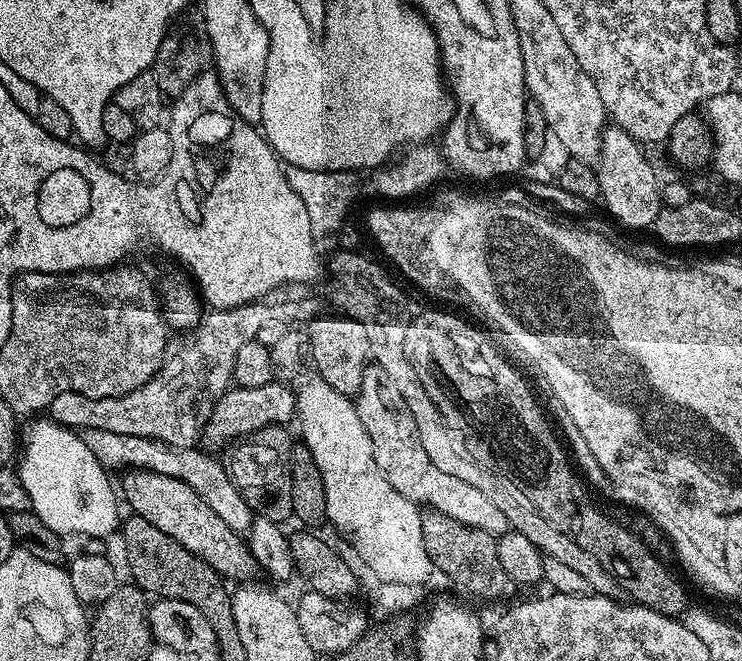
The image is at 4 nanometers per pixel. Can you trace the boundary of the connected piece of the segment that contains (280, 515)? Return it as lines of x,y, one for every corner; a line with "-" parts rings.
272,424
250,433
233,447
226,459
226,467
234,486
246,498
256,516
270,518
270,522
283,525
284,520
293,519
294,498
290,498
290,454
294,437
287,427

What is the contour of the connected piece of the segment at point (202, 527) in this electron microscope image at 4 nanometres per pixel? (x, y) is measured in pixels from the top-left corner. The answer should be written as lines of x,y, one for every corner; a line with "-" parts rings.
145,468
128,470
123,473
123,503
132,507
135,515
146,518
150,526
158,526
162,534
170,534
178,546
186,546
190,554
205,560
225,581
252,582
257,579
258,569
252,551
248,548
247,539
241,533
230,530
186,482
178,482
178,478
166,478
166,474
154,474

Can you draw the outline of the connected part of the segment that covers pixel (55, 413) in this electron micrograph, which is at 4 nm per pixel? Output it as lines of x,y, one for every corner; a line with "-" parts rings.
284,300
271,308
268,302
243,304
237,308
217,308
208,310
200,317
200,323
187,333
180,345
173,347
164,357
164,365
138,390
118,398
90,398
86,394
67,392
58,394
54,402
48,405
46,412
52,420
73,430
110,430
110,434
134,434
151,440
161,440
175,448
191,448
201,439
202,426
211,417
212,408
229,390
233,383
232,371
238,359
238,349
246,342
256,339
258,330
267,323
278,322
289,326
295,320
307,322
321,315
322,308
316,300

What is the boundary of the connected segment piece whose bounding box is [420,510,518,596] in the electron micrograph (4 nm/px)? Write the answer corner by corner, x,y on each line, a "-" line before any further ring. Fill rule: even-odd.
420,512
420,542
430,554
432,567
437,573
449,576
464,592
477,592
480,596
512,596
518,585
502,570
496,549
497,537
477,528
466,526
441,512

